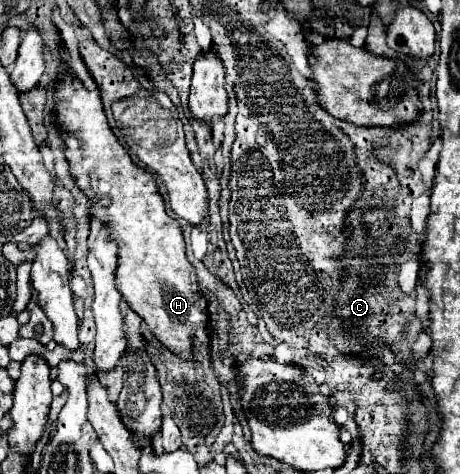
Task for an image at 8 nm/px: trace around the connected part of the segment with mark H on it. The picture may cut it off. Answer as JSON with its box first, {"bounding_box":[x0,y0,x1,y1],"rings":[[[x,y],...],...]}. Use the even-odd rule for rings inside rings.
{"bounding_box":[56,69,208,359],"rings":[[[68,69],[56,85],[56,99],[56,119],[66,143],[72,177],[92,201],[90,213],[100,221],[112,223],[112,235],[120,247],[116,269],[118,291],[164,347],[182,355],[182,359],[192,359],[194,333],[208,321],[208,313],[200,305],[196,271],[186,259],[178,221],[168,217],[152,175],[134,165],[118,143],[106,121],[100,91],[86,91],[74,71]]]}

